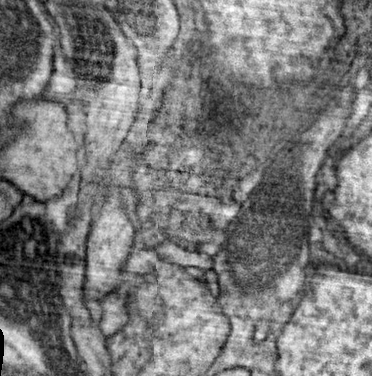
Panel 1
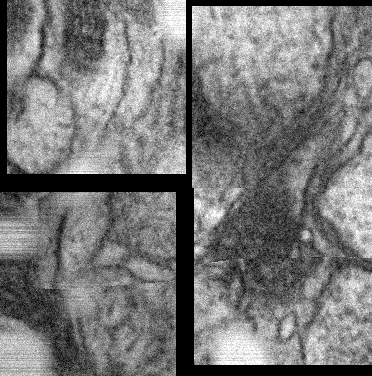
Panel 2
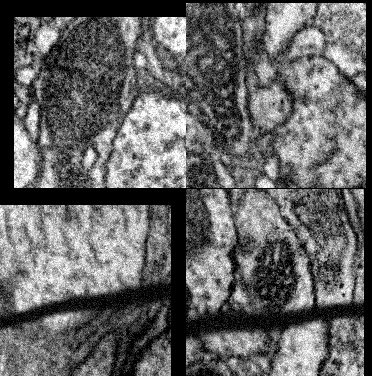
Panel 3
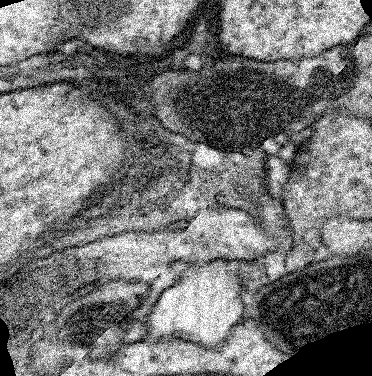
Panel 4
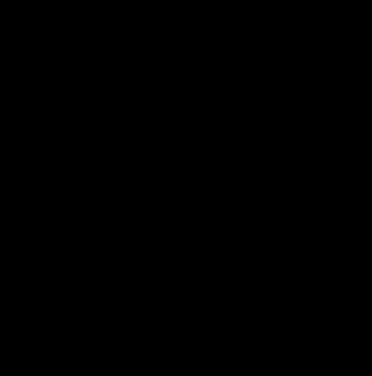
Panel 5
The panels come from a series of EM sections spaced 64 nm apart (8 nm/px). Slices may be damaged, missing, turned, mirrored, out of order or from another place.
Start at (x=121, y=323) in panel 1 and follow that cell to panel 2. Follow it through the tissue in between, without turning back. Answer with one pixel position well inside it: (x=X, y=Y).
(x=113, y=310)

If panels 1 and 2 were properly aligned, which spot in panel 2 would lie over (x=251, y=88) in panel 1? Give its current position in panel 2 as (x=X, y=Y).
(x=240, y=106)

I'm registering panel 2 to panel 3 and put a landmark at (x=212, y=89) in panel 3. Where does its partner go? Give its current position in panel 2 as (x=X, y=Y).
(x=42, y=296)

